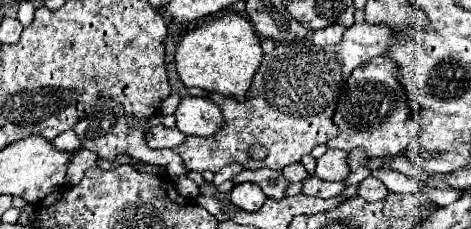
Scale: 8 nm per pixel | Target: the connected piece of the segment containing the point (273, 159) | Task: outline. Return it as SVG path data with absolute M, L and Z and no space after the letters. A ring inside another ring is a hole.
M356 23L352 27L346 29L342 41L338 45L332 47L316 47L316 45L278 45L272 53L266 53L262 57L262 63L258 67L258 71L254 73L254 81L252 87L246 93L246 101L232 101L232 99L222 99L220 93L210 93L210 99L220 107L222 117L224 117L224 125L220 131L216 131L216 135L212 137L186 137L186 141L182 145L178 145L174 151L182 157L184 167L204 173L204 171L220 171L222 167L230 165L230 163L240 163L244 169L284 169L286 165L292 165L296 161L300 161L300 157L308 155L316 145L326 143L328 139L336 137L340 131L332 121L334 109L336 109L336 101L340 97L340 91L346 83L346 79L350 77L350 73L370 61L372 57L384 55L384 51L388 51L388 45L396 43L396 35L392 35L390 29L382 27L382 25L370 25L370 23ZM260 143L268 147L268 157L264 161L252 161L248 159L248 147Z

